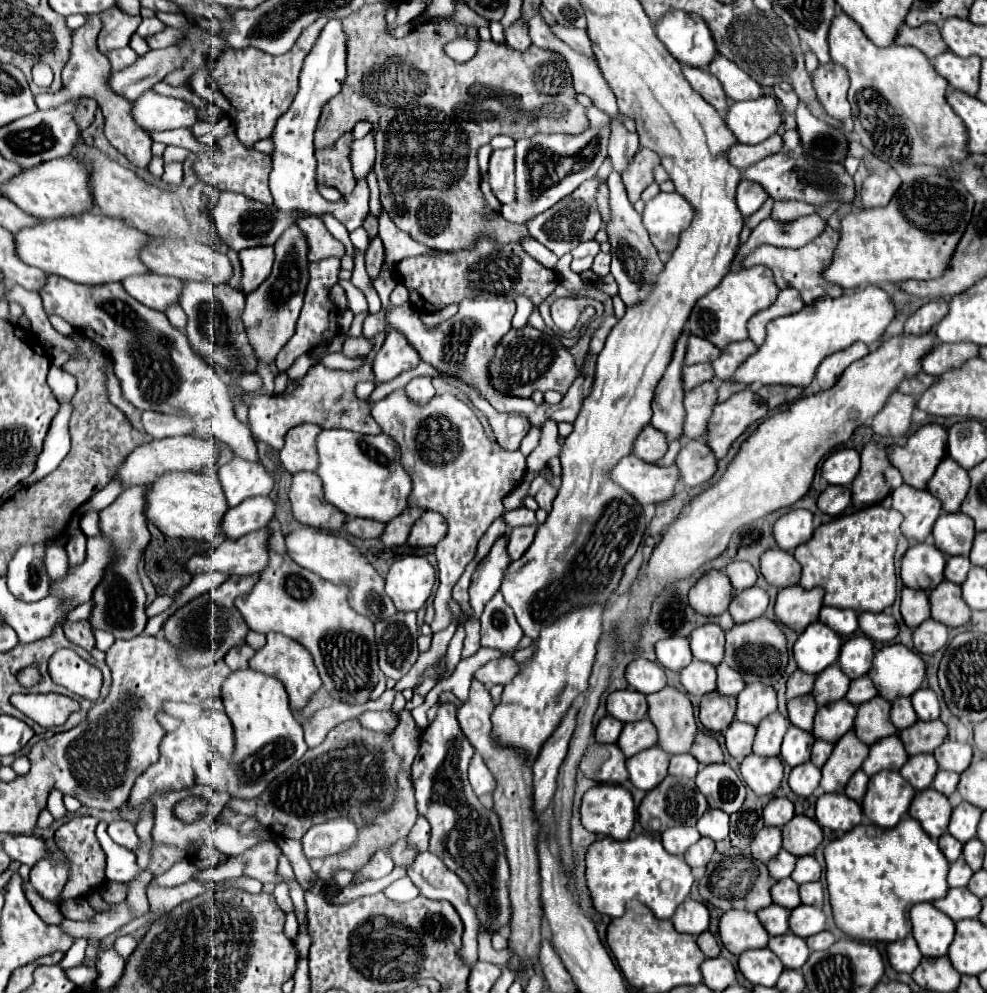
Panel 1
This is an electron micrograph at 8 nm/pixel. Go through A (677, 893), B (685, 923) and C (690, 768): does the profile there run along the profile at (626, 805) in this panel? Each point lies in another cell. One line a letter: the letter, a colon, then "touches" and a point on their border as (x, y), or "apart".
A: touches (614, 838)
B: apart
C: apart

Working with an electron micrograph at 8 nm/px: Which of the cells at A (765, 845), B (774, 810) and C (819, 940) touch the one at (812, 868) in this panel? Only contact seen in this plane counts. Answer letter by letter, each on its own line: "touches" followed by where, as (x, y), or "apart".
A: apart
B: apart
C: apart

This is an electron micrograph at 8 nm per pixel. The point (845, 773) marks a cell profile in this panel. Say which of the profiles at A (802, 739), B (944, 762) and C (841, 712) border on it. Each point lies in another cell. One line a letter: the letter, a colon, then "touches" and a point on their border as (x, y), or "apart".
A: apart
B: apart
C: touches (843, 735)

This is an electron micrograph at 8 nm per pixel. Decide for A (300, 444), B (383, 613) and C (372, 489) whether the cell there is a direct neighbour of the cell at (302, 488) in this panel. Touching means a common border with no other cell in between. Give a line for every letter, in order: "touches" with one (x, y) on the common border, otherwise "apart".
A: touches (303, 471)
B: touches (319, 529)
C: touches (326, 498)

